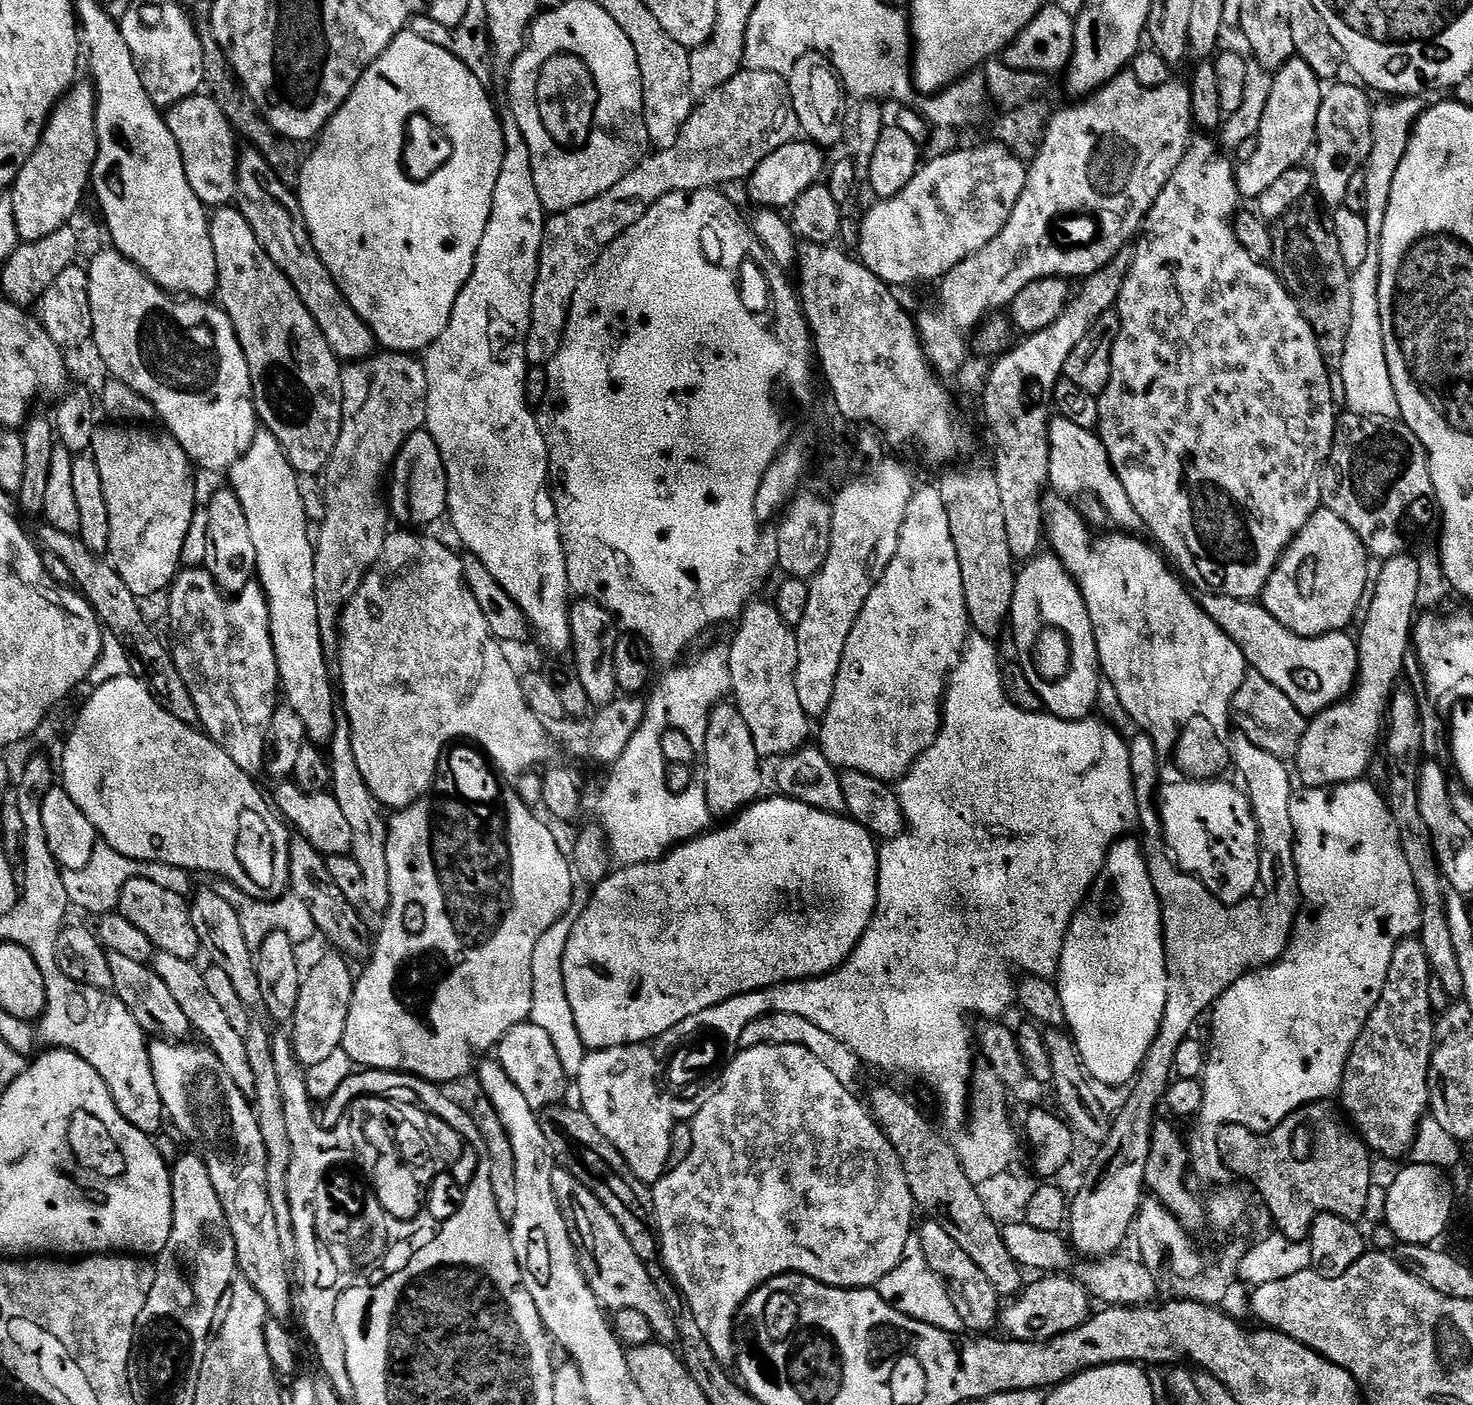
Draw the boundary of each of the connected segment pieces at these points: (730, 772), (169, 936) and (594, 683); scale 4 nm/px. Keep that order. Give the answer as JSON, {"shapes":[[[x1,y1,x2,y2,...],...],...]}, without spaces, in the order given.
{"shapes":[[[721,702,711,712,706,732,706,746,702,749,702,762,703,760,706,764,702,777,704,793,715,819,729,819,761,797,762,757,757,753,746,720,733,703]],[[139,876,122,886,118,912,126,918,126,922,138,926,138,930,150,938,153,949,174,954,174,958,183,960,195,961,196,955,201,955,200,939,198,930,194,930,189,901,174,894,174,890,166,890,166,886,158,886,158,882]],[[580,598,571,605,568,621,572,631,570,656,573,656,571,659,574,661,578,679,586,689,588,703,592,706,608,704,620,692,618,678,614,678,614,646,621,637,616,617,611,616,598,602]]]}

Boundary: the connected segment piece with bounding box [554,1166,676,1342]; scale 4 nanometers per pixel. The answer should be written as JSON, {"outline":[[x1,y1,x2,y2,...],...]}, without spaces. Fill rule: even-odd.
{"outline":[[559,1166,554,1170,554,1198,558,1198,566,1226,574,1231,575,1238,589,1248,591,1257,594,1258,598,1274,588,1276,588,1285,594,1290,601,1305,608,1310,639,1310,646,1314,646,1318,650,1318,650,1326,654,1326,657,1341,675,1341,676,1327,658,1286,650,1278,642,1258,634,1254,634,1246,626,1242,626,1234,622,1234,618,1222,614,1222,606,1206,602,1206,596,1195,585,1184,578,1182,574,1174]]}

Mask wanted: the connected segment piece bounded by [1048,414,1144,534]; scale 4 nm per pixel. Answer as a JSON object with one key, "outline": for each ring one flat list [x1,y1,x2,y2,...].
{"outline":[[1053,415,1049,422,1049,478,1051,491,1061,498,1079,498,1094,496,1102,506,1106,506,1109,521,1117,529,1129,534,1136,534,1144,528,1138,510,1134,510,1134,502,1130,502,1122,482,1118,482,1118,474,1112,468,1110,458,1106,454,1106,446,1099,435,1090,430,1082,430,1070,418]]}

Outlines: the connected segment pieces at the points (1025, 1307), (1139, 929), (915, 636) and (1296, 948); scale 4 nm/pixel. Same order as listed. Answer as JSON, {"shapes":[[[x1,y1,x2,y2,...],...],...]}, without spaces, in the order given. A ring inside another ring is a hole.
{"shapes":[[[1044,1274,1036,1281,1029,1283,1019,1296,1011,1302,1005,1303,1002,1308,1003,1335,1013,1340,1049,1340,1055,1336,1061,1336,1064,1332,1074,1330,1082,1326,1093,1315,1094,1304,1088,1292,1080,1284,1080,1281,1068,1274]],[[1121,838,1113,844,1108,856,1104,860,1104,869,1096,877,1091,895,1080,906,1076,917,1072,919,1072,924,1068,928,1068,933,1064,939,1064,949,1060,959,1060,971,1058,973,1058,987,1062,1006,1066,1010,1064,1019,1067,1031,1076,1043,1076,1049,1080,1055,1080,1060,1084,1064,1084,1071,1097,1085,1100,1084,1125,1084,1131,1085,1139,1076,1141,1068,1144,1067,1144,1059,1150,1050,1150,1046,1155,1042,1156,1035,1160,1029,1160,1023,1166,1010,1166,994,1168,993,1168,971,1166,970,1166,958,1164,957,1164,925,1162,923,1162,913,1160,911,1160,899,1154,890,1154,882,1150,882,1150,870,1146,866,1146,858,1142,851,1142,844,1139,839]],[[917,487,908,503,906,518,902,522,902,530,898,538,898,554,886,566,882,578,870,590,870,598,866,598,866,606,862,606,862,614,858,614,858,622,854,622,854,630,850,630,850,638,846,638,846,650,842,654,842,666,838,666,838,682,834,682,834,698,830,698,830,710,819,721,820,741,818,747,826,754,826,758,838,770,845,772,861,772,885,782,899,781,905,776,914,762,936,740,940,732,944,693,948,691,948,678,951,676,961,656,964,655,964,645,970,639,970,621,968,607,962,590,962,566,958,566,958,550,954,550,954,538,950,534,950,518,946,518,946,506,942,506,942,494,939,487]],[[1367,779,1355,780,1354,782,1346,782,1345,784,1335,784,1332,788,1306,788,1301,787,1299,790,1293,791,1292,801,1290,802,1290,818,1294,822,1294,830,1296,831,1296,873,1298,874,1298,882,1300,883,1300,899,1302,901,1300,912,1296,915,1296,924,1292,927,1292,937,1288,943,1288,949,1280,959,1268,965,1266,968,1257,968,1254,972,1247,972,1242,978,1238,978,1238,982,1234,982,1234,986,1230,986,1230,990,1226,990,1220,996,1219,1002,1211,1009,1210,1017,1212,1016,1212,1044,1210,1040,1210,1051,1208,1053,1208,1066,1204,1069,1202,1083,1200,1080,1182,1080,1179,1078,1173,1079,1172,1085,1168,1088,1168,1095,1166,1097,1166,1108,1169,1108,1176,1116,1196,1116,1200,1112,1196,1130,1192,1131,1190,1136,1188,1134,1186,1143,1188,1147,1189,1165,1194,1176,1208,1184,1214,1184,1216,1188,1226,1186,1231,1183,1232,1175,1228,1167,1222,1161,1222,1154,1218,1151,1218,1134,1224,1124,1237,1124,1238,1126,1246,1126,1251,1132,1269,1132,1278,1127,1287,1116,1294,1114,1300,1108,1305,1108,1308,1104,1319,1104,1321,1102,1328,1102,1333,1099,1340,1091,1340,1083,1344,1077,1346,1070,1346,1062,1350,1058,1350,1050,1354,1046,1354,1042,1358,1042,1358,1038,1362,1034,1362,1030,1366,1026,1366,1022,1370,1018,1370,1014,1374,1010,1374,1006,1378,1006,1378,1002,1382,998,1382,990,1386,986,1386,974,1390,970,1390,962,1394,958,1394,950,1396,945,1405,938,1412,938,1420,931,1420,895,1418,894,1418,886,1414,882,1414,874,1410,874,1410,862,1406,862,1404,851,1402,850,1402,842,1400,841,1400,831,1398,826,1392,818,1392,811,1388,808,1388,801,1385,793,1380,792,1374,785,1368,784]]]}

